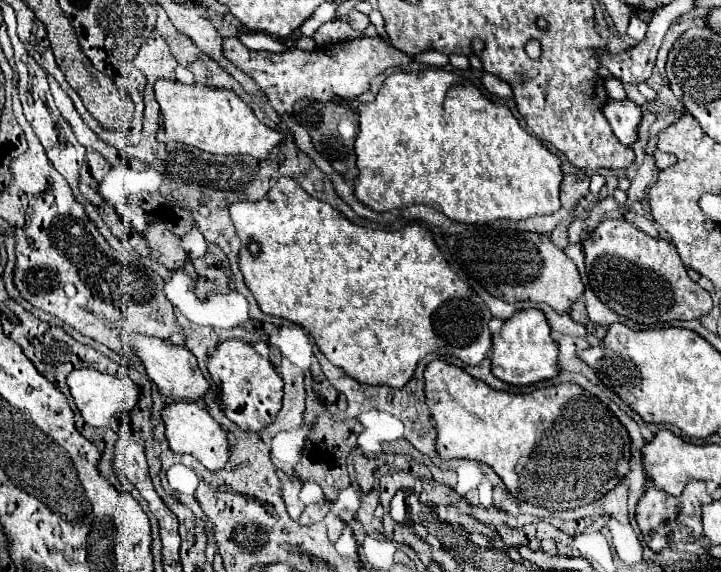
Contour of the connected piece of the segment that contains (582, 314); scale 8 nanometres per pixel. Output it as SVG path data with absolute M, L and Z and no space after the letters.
M578 298L578 300L572 304L570 316L572 316L572 320L576 320L576 322L580 322L580 324L584 324L584 326L590 326L590 324L592 324L592 322L588 320L588 316L586 316L586 310L584 310L584 298Z

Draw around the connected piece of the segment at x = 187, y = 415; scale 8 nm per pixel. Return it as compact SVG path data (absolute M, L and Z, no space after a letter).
M180 400L180 402L168 404L168 406L162 408L162 420L164 420L164 426L166 426L166 440L168 440L172 452L192 454L208 470L218 470L228 462L226 430L222 430L220 424L198 402Z

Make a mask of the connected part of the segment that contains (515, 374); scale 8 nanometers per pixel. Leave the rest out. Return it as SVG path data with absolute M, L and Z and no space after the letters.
M530 308L516 312L510 320L504 322L504 326L492 334L492 374L500 378L502 382L514 384L514 386L526 386L536 384L542 380L550 380L558 376L558 344L550 336L550 326L546 324L546 318L540 310Z

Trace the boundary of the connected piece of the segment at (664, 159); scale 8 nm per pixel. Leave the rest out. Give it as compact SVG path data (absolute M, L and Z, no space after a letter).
M656 150L656 152L654 152L654 160L656 160L656 166L658 166L660 170L670 168L670 166L676 164L676 156L674 156L674 154L666 154L666 152L662 152L662 150Z

